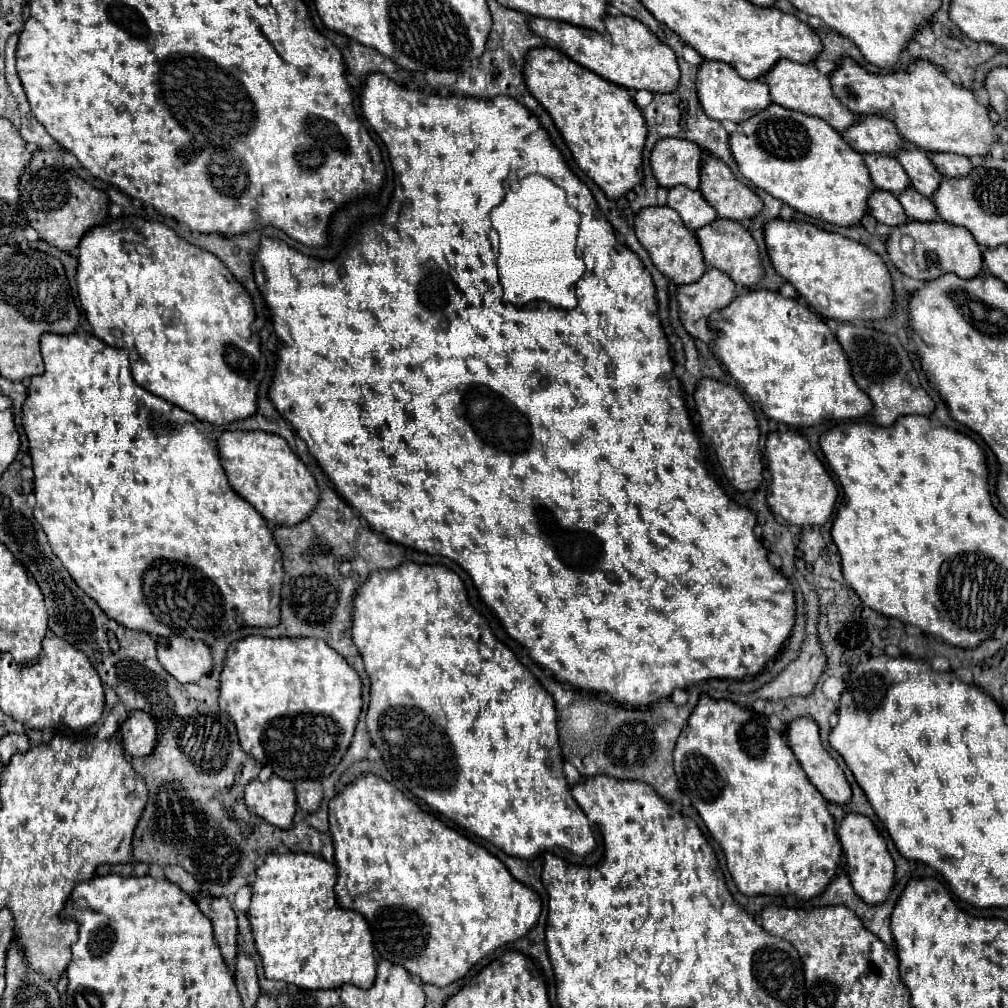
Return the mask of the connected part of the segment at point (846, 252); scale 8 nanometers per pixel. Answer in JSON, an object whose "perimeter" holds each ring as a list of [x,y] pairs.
{"perimeter":[[[772,220],[764,228],[770,260],[812,310],[840,322],[882,320],[894,314],[894,284],[882,258],[860,242],[826,232],[810,222]]]}

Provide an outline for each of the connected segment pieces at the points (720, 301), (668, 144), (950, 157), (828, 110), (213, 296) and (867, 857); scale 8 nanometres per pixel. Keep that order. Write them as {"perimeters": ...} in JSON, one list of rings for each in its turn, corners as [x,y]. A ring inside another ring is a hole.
{"perimeters":[[[[708,268],[704,272],[704,276],[698,282],[692,284],[682,284],[678,288],[678,304],[680,304],[680,320],[684,324],[684,328],[698,340],[710,344],[714,342],[714,330],[708,326],[708,318],[712,312],[726,308],[734,298],[738,296],[738,286],[728,278],[728,274],[724,274],[718,268]]],[[[670,138],[660,140],[654,146],[650,162],[660,186],[674,188],[684,184],[696,190],[700,186],[702,156],[704,150],[698,144],[682,138]]],[[[934,154],[934,166],[950,178],[964,178],[974,170],[974,164],[970,162],[970,158],[966,156],[958,156],[958,154]]],[[[780,60],[766,76],[764,76],[766,84],[770,86],[770,94],[772,100],[788,110],[798,110],[802,114],[808,116],[818,116],[822,120],[826,120],[832,128],[836,128],[838,132],[848,130],[852,124],[856,124],[858,116],[854,112],[850,112],[846,106],[842,106],[834,92],[832,92],[832,84],[830,78],[820,74],[818,68],[814,64],[800,64],[800,62],[792,62],[792,60]]],[[[122,216],[92,228],[92,232],[82,238],[78,262],[76,282],[80,302],[94,334],[110,346],[128,350],[134,380],[142,388],[188,410],[198,420],[218,426],[256,414],[258,386],[266,372],[260,340],[256,336],[252,338],[256,310],[246,288],[222,260],[182,240],[164,224],[148,222],[140,216]],[[138,248],[148,248],[150,256],[140,254]]],[[[848,814],[840,826],[838,826],[838,838],[844,848],[844,858],[848,862],[848,876],[854,884],[854,892],[866,902],[866,904],[882,904],[894,886],[894,860],[886,848],[884,838],[878,834],[870,818],[862,814]]]]}

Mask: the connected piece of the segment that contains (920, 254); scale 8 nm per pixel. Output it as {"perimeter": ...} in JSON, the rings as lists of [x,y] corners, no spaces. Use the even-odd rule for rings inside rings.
{"perimeter":[[[938,220],[938,222],[906,222],[898,228],[892,228],[892,234],[888,240],[888,252],[890,252],[892,262],[896,264],[896,268],[902,274],[906,274],[910,278],[918,278],[918,280],[936,280],[938,276],[944,276],[948,272],[968,280],[968,278],[978,276],[984,268],[982,250],[976,244],[974,236],[970,236],[970,232],[966,228],[946,224],[944,220]],[[904,236],[912,238],[912,242],[914,242],[910,252],[904,252],[900,246]]]}

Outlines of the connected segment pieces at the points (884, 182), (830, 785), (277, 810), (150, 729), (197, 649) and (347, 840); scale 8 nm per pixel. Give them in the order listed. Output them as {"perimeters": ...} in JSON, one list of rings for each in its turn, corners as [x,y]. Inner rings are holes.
{"perimeters":[[[[864,154],[864,162],[870,170],[870,176],[872,176],[872,182],[876,184],[876,188],[892,192],[894,196],[900,196],[902,190],[912,186],[906,170],[902,168],[902,164],[896,158]]],[[[798,718],[794,720],[788,730],[786,730],[786,736],[788,736],[788,744],[790,748],[794,750],[800,766],[804,768],[806,776],[812,780],[812,784],[818,788],[818,792],[828,800],[828,802],[834,802],[834,804],[848,804],[850,798],[852,798],[852,790],[850,790],[850,784],[842,772],[842,768],[838,766],[838,762],[826,752],[826,748],[822,746],[820,742],[820,732],[818,732],[818,724],[812,720],[812,718]]],[[[272,774],[266,782],[252,780],[244,794],[246,806],[278,828],[290,828],[296,814],[296,792],[290,780]]],[[[134,710],[128,720],[120,726],[120,736],[124,740],[124,750],[132,758],[150,756],[158,742],[158,730],[150,714]]],[[[182,636],[158,638],[158,660],[178,682],[198,682],[214,668],[210,646]]],[[[374,774],[362,776],[356,782],[348,784],[334,800],[330,800],[330,834],[334,838],[336,866],[340,864],[338,882],[336,882],[336,888],[334,888],[338,904],[342,908],[360,912],[370,922],[370,928],[372,928],[372,934],[374,934],[374,946],[376,946],[376,952],[378,952],[380,958],[386,958],[386,960],[390,960],[398,966],[404,966],[412,976],[416,976],[424,984],[448,986],[448,984],[456,982],[458,978],[464,978],[484,956],[494,952],[498,946],[514,942],[514,940],[526,936],[526,932],[530,932],[536,926],[538,916],[542,912],[540,896],[532,888],[518,882],[496,856],[492,856],[486,848],[482,848],[480,844],[468,840],[460,832],[456,832],[454,828],[446,826],[442,820],[438,820],[438,818],[430,816],[428,812],[424,812],[422,808],[418,808],[416,802],[408,800],[396,786],[382,780],[380,776],[374,776]]]]}

